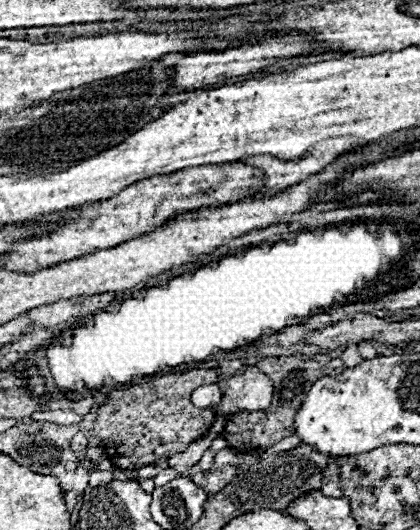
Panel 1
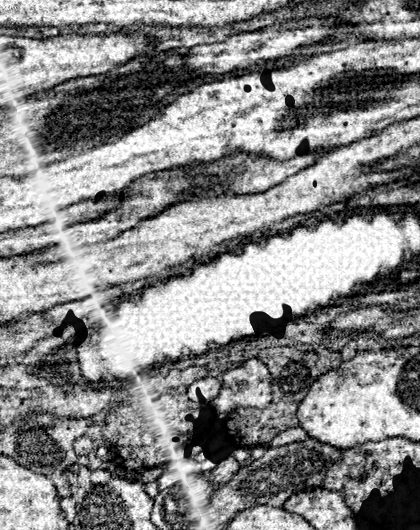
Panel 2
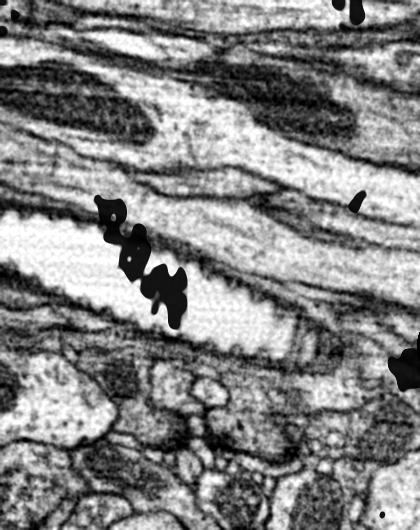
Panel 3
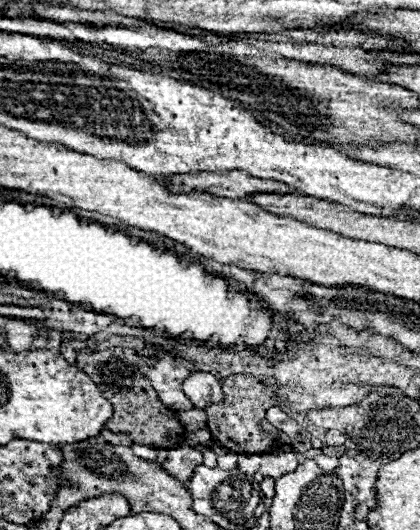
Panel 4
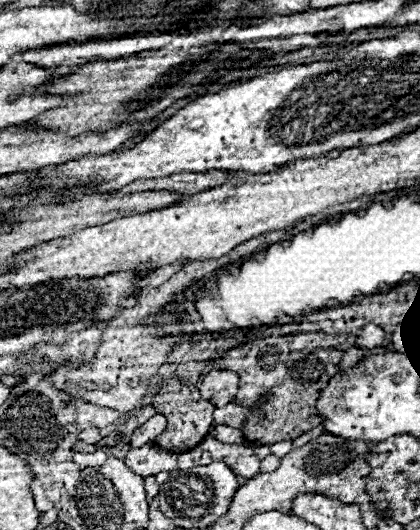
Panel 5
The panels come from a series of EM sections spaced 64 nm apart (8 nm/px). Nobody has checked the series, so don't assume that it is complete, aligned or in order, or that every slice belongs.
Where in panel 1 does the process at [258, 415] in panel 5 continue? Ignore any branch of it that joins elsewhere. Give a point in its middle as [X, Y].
[249, 431]

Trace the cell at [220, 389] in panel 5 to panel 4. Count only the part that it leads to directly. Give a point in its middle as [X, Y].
[201, 388]

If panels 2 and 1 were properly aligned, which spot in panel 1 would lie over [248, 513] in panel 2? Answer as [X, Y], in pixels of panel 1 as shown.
[250, 517]

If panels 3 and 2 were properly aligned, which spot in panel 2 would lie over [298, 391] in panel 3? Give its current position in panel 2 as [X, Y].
[123, 395]

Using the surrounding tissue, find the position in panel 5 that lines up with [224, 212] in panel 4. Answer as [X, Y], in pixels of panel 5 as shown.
[195, 212]

